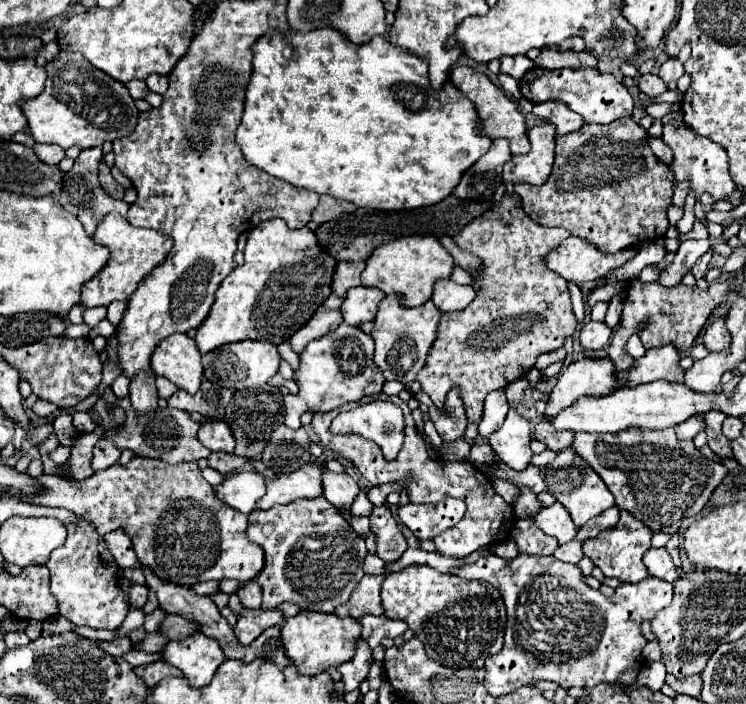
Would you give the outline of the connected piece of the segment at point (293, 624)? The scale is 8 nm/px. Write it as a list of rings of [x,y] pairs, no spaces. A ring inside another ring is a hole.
[[[303,611],[281,625],[281,643],[291,665],[297,667],[301,675],[319,675],[329,667],[337,667],[353,657],[357,637],[361,635],[361,623],[351,617],[337,617],[335,613],[315,613]]]

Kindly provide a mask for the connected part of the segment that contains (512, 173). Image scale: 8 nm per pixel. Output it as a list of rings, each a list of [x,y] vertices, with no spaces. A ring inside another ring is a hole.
[[[549,123],[529,129],[531,151],[521,157],[511,157],[503,167],[503,179],[511,183],[541,185],[551,173],[555,159],[555,129]]]

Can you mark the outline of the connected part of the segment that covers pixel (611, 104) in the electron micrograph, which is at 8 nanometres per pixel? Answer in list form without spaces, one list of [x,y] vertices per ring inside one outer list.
[[[535,67],[521,79],[521,93],[533,103],[545,103],[547,99],[559,99],[569,105],[575,113],[583,117],[585,123],[611,123],[621,117],[629,117],[633,113],[633,97],[627,87],[619,83],[611,73],[601,73],[599,69],[541,69]]]

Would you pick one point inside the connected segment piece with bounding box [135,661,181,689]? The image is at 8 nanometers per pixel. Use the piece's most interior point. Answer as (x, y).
(153, 673)

